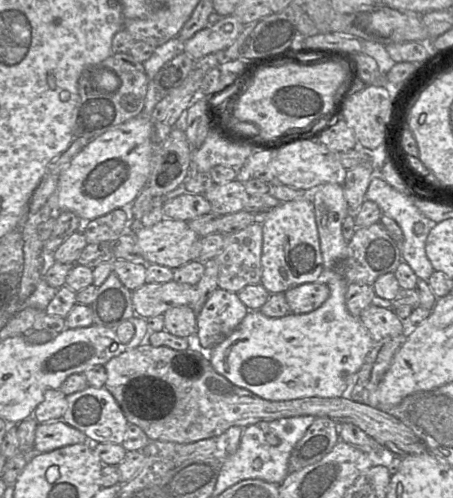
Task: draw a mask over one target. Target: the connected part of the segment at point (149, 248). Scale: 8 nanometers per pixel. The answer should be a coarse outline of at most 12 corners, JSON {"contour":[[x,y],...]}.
{"contour":[[164,218],[133,234],[147,264],[174,270],[199,258],[187,222]]}

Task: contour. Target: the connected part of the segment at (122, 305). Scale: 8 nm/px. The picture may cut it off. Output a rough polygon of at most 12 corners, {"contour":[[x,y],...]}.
{"contour":[[112,271],[90,305],[95,325],[115,329],[136,313]]}

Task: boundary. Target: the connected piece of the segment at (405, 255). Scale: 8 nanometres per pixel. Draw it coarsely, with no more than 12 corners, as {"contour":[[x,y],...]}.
{"contour":[[375,174],[365,200],[403,232],[402,260],[428,281],[425,242],[436,222]]}

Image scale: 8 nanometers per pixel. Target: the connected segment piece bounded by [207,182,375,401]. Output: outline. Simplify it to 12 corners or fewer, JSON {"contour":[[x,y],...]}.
{"contour":[[341,182],[311,193],[330,290],[249,311],[208,358],[262,399],[341,397],[375,342],[346,307]]}

